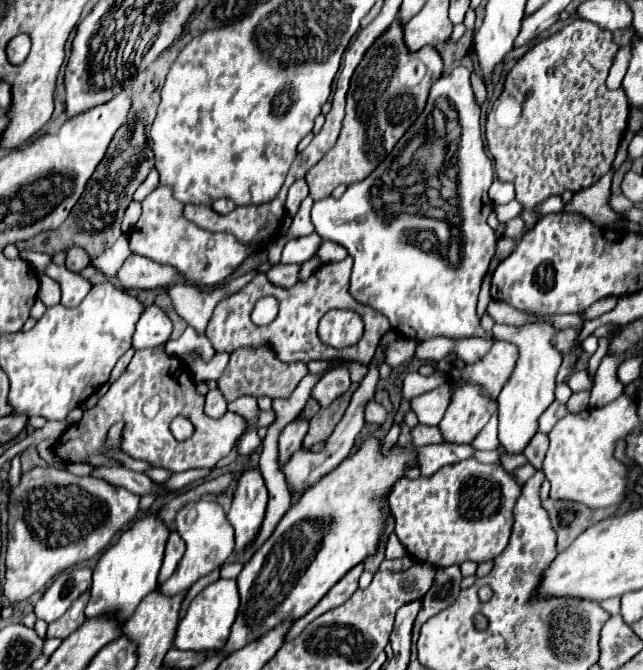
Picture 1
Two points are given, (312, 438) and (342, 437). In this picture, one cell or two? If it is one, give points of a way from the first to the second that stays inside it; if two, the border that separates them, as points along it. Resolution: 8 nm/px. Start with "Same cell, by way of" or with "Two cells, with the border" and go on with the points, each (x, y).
Two cells, with the border (325, 443), (326, 439), (329, 439), (329, 436), (334, 432), (337, 424), (344, 418), (350, 404), (350, 399), (360, 384)

